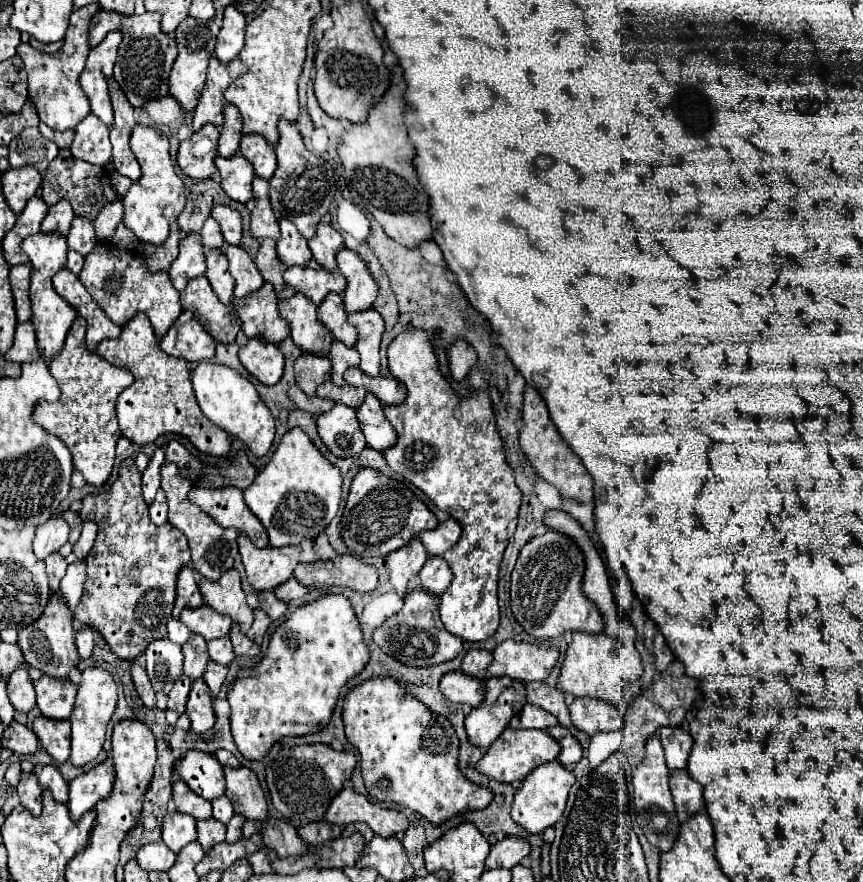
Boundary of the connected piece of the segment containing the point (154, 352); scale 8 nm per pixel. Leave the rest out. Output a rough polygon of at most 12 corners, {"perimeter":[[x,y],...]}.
{"perimeter":[[145,313],[95,353],[135,383],[117,399],[129,439],[181,433],[227,455],[195,403],[185,359],[159,347]]}

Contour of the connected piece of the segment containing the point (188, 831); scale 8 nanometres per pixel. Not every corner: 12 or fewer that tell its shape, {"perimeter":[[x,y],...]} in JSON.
{"perimeter":[[179,811],[163,817],[163,843],[179,853],[197,839],[195,819]]}

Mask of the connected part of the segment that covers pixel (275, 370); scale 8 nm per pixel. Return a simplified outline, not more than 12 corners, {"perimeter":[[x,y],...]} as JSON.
{"perimeter":[[259,337],[239,349],[243,367],[263,385],[275,385],[285,367],[275,343]]}

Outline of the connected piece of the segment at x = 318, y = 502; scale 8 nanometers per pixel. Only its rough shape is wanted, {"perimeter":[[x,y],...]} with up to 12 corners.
{"perimeter":[[283,435],[245,495],[273,547],[337,515],[341,471]]}

